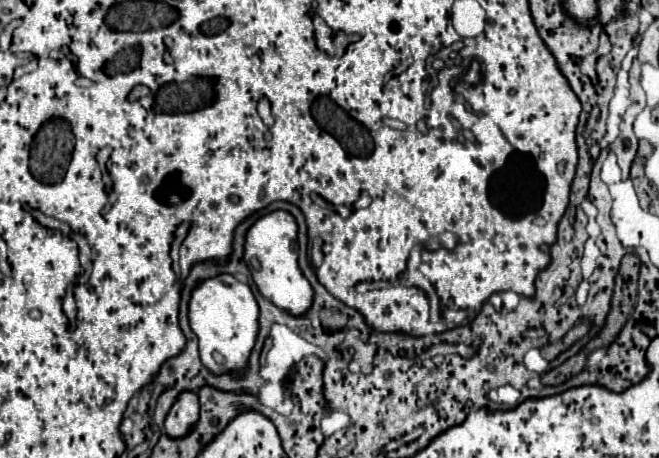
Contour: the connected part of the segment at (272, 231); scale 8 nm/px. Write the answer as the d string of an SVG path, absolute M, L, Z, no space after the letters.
M274 211L260 217L246 235L246 261L248 265L260 263L260 269L252 269L258 291L270 299L276 307L284 309L292 317L304 317L314 303L314 289L302 275L298 265L298 225L288 211Z

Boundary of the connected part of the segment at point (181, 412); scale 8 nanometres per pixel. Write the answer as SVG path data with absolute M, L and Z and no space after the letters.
M184 391L178 401L172 405L168 417L166 417L166 435L170 439L182 439L190 433L190 429L194 431L196 423L200 419L200 403L198 403L198 395L192 391Z

